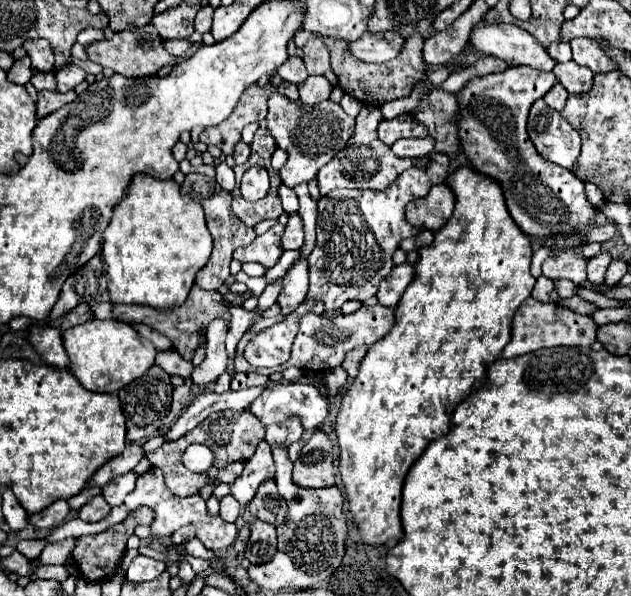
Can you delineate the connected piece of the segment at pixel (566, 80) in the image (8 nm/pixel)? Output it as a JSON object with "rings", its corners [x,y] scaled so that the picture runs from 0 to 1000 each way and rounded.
{"rings":[[[908,101],[895,104],[895,107],[883,107],[880,117],[876,117],[876,124],[883,128],[883,134],[892,141],[892,148],[902,158],[924,158],[924,154],[937,151],[940,121],[930,117],[927,111],[911,107]]]}

